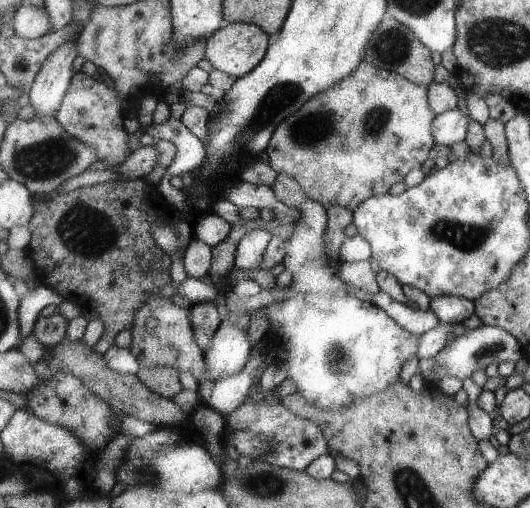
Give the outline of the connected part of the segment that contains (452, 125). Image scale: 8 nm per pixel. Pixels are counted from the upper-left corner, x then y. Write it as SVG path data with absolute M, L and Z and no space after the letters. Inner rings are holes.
M453 109L437 115L432 122L432 131L439 144L448 147L455 142L465 141L471 119L459 109Z

